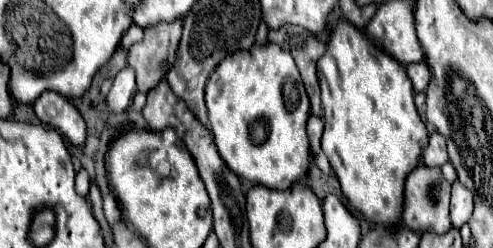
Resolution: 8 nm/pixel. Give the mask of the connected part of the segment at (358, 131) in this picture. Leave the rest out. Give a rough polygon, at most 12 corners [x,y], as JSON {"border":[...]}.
{"border":[[341,19],[317,63],[345,199],[395,231],[427,127],[405,67]]}

